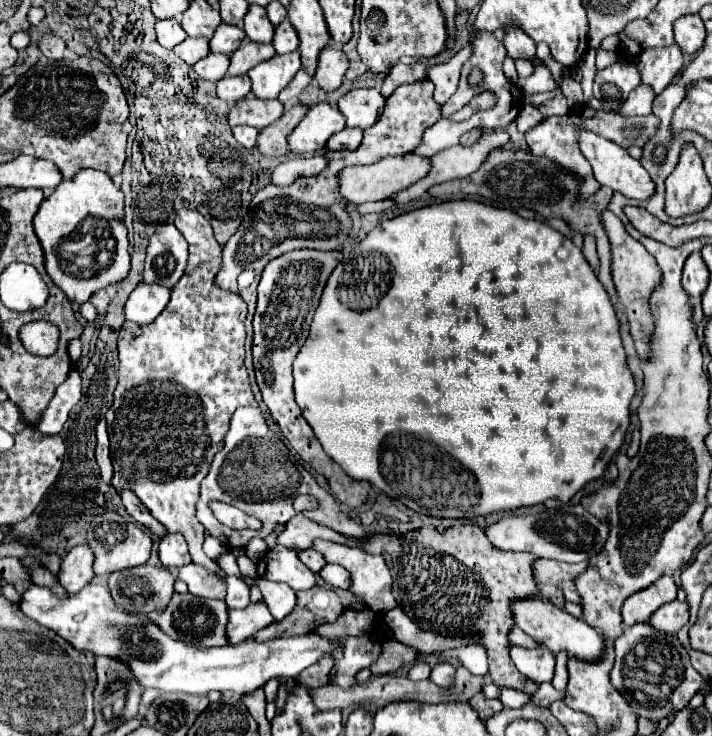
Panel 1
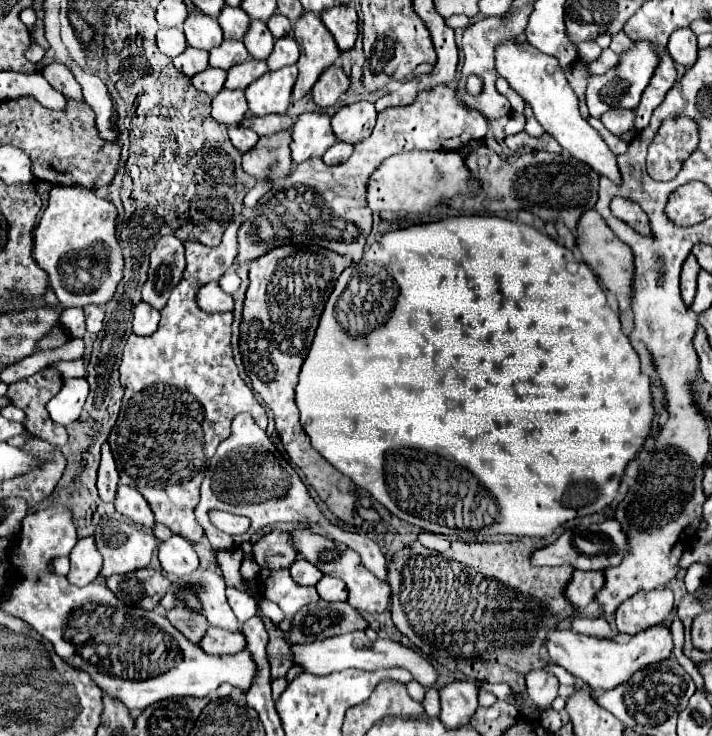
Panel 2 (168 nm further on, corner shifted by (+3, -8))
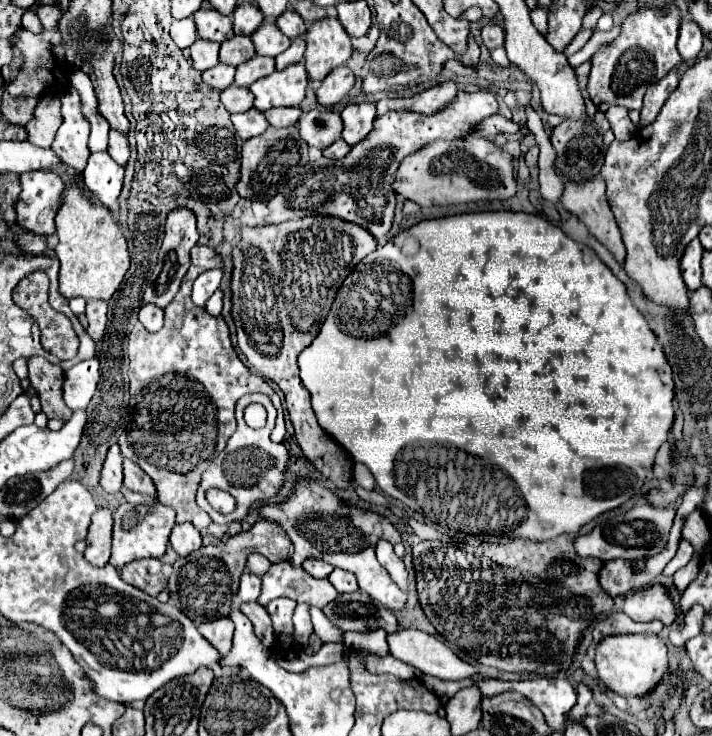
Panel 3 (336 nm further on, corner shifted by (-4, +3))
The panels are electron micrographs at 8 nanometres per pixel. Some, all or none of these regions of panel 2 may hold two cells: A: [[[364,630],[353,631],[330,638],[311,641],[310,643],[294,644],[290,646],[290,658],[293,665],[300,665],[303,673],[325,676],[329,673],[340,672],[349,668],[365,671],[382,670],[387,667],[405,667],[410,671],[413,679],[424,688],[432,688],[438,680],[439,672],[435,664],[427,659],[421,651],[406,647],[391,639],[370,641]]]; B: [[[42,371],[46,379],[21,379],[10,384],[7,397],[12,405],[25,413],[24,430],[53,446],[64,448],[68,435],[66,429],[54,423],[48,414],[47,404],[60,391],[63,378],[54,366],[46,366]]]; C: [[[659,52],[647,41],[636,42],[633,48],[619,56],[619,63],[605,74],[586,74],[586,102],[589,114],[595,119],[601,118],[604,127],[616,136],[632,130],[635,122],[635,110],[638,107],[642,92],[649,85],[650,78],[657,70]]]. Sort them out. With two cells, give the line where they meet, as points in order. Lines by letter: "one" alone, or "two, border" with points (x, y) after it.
A: one
B: one
C: two, border (634, 110), (615, 107), (608, 109), (601, 117)

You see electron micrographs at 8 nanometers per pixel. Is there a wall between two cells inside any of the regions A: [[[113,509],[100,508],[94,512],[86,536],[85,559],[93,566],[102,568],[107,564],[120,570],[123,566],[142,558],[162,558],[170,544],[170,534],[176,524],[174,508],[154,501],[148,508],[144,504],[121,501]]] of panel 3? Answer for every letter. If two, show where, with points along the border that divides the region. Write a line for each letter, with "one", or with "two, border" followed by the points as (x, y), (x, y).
A: two, border (113, 509), (113, 527), (108, 563)

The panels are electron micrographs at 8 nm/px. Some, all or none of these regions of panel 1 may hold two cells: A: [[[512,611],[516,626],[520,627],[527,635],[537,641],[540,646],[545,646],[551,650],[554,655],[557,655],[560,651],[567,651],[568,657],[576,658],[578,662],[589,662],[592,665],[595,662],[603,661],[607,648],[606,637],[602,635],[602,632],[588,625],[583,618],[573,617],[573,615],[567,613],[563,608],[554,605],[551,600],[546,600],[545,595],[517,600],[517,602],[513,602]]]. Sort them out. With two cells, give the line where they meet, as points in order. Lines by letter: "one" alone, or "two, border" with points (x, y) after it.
A: one

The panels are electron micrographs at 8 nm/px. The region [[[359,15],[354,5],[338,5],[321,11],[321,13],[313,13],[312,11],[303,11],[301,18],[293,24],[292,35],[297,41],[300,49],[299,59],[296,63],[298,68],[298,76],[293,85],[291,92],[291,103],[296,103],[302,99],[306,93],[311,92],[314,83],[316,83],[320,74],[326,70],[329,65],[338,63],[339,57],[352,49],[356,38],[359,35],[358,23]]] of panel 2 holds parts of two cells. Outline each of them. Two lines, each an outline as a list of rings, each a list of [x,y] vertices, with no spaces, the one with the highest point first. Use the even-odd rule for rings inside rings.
[[[338,5],[321,11],[320,19],[330,31],[334,41],[338,44],[340,52],[345,53],[346,50],[352,49],[356,38],[359,35],[358,18],[354,5]]]
[[[303,11],[301,18],[293,24],[292,35],[300,49],[296,63],[299,72],[291,92],[291,103],[296,103],[311,92],[318,77],[329,65],[338,63],[342,52],[322,23],[319,13]]]

